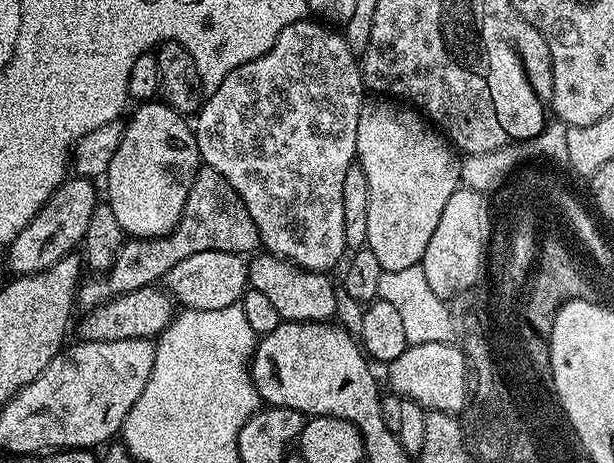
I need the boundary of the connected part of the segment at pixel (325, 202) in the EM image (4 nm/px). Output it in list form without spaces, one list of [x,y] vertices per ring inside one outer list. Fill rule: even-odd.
[[[305,18],[286,26],[282,34],[274,42],[274,46],[262,58],[254,58],[254,62],[246,62],[238,66],[218,86],[218,90],[207,93],[206,99],[200,105],[200,111],[194,116],[194,131],[200,159],[207,167],[218,170],[230,186],[242,198],[250,218],[254,218],[254,226],[260,232],[260,244],[263,245],[271,255],[280,256],[296,264],[300,268],[308,268],[312,272],[327,273],[336,263],[343,261],[346,256],[346,233],[342,230],[342,182],[346,179],[346,170],[356,160],[356,139],[358,138],[358,114],[366,99],[364,79],[360,76],[360,66],[357,53],[346,43],[339,31],[325,26],[312,18]]]

